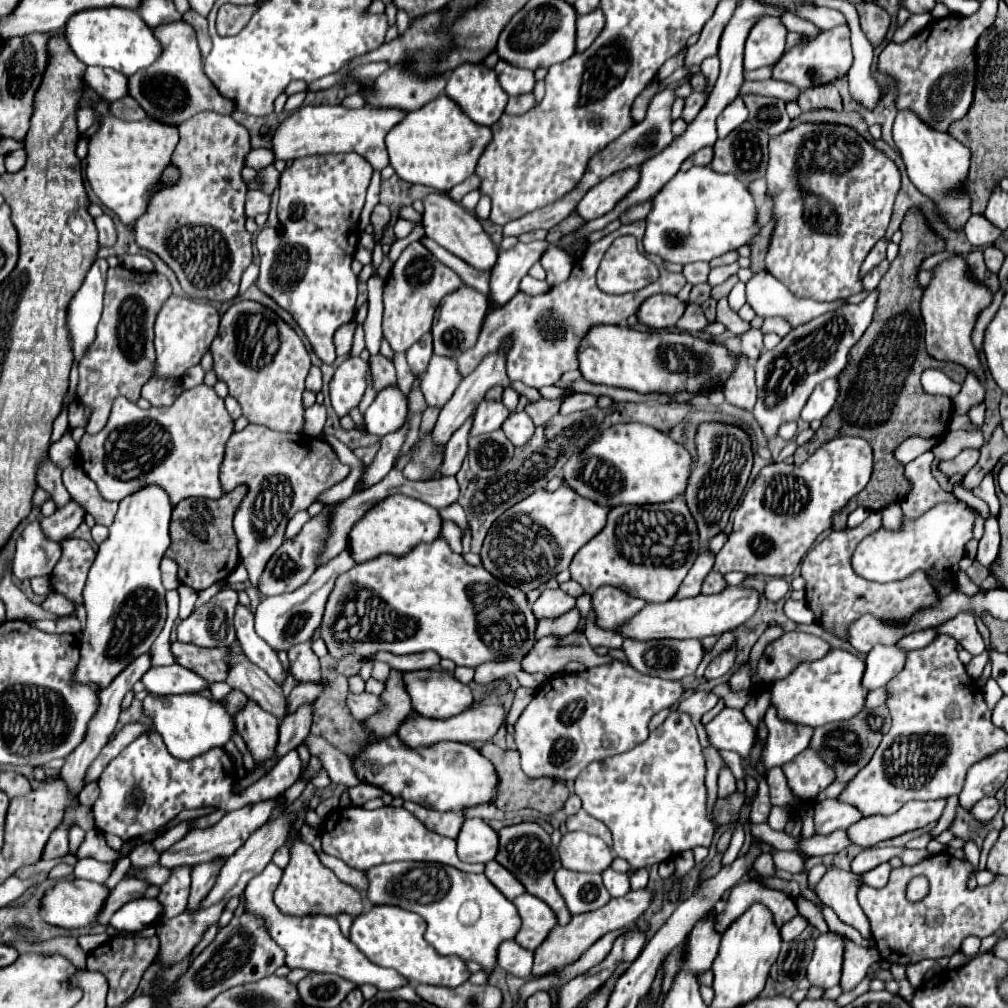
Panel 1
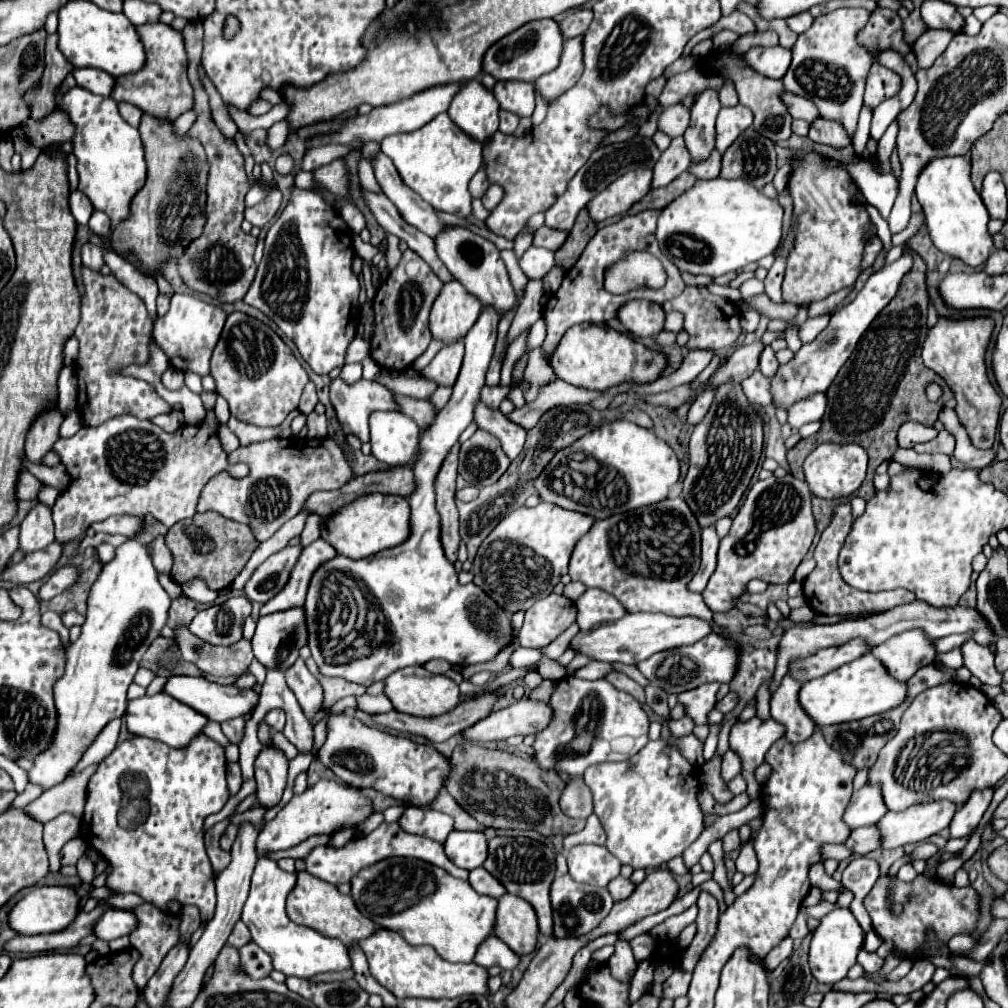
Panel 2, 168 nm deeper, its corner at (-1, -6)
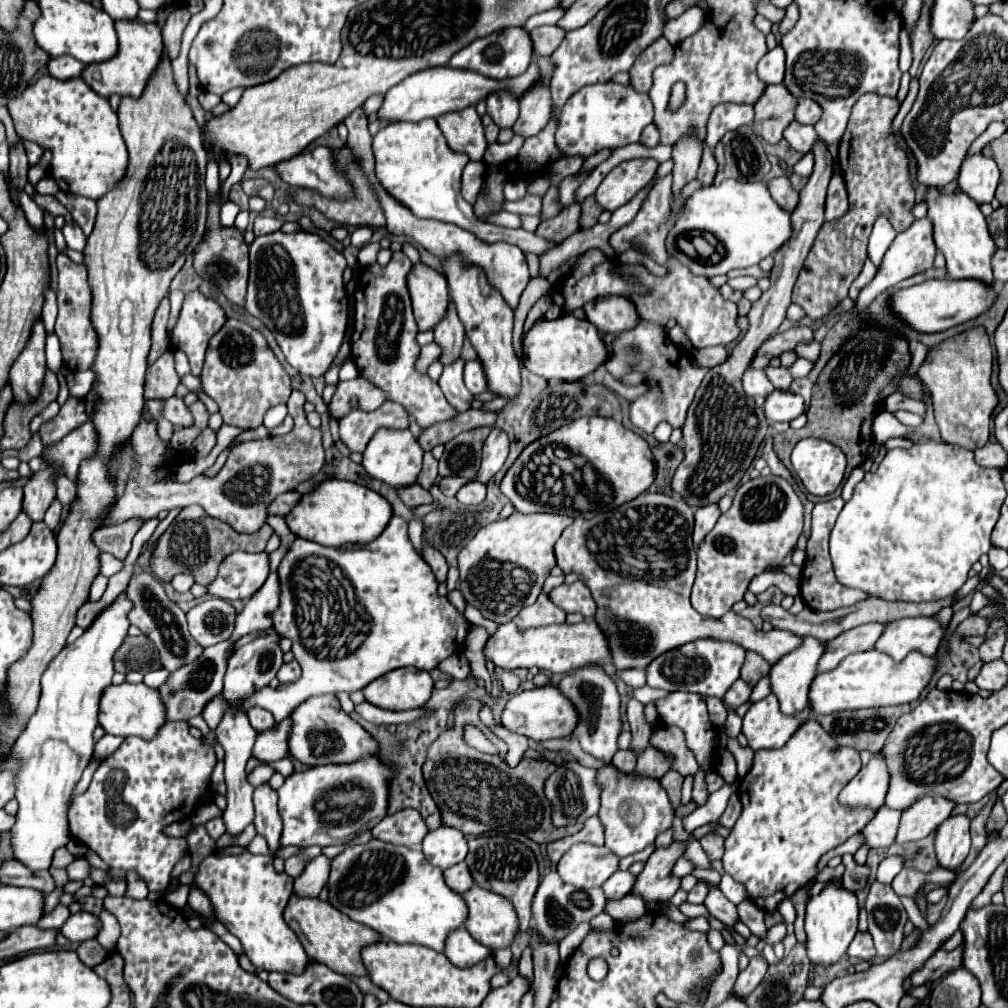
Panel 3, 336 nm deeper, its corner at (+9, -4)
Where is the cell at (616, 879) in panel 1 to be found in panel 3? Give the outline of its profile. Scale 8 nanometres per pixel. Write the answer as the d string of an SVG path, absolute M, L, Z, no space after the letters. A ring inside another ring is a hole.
M615 872L601 888L607 900L619 900L631 892L633 884L635 884L635 876L631 872Z

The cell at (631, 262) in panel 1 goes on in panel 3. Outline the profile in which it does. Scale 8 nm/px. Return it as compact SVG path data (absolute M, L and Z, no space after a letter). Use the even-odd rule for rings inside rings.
M669 258L667 263L668 273L664 277L653 276L645 266L641 264L624 264L621 272L625 276L641 278L641 283L649 288L647 294L629 294L627 298L635 304L639 316L647 322L655 322L665 326L669 320L675 320L689 342L695 348L707 348L707 346L731 346L741 330L737 326L737 306L729 300L725 300L719 294L719 288L711 286L705 276L695 276L687 266L681 264L675 258Z

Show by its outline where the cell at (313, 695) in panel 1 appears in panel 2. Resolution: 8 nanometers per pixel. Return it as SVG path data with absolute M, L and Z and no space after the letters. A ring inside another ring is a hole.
M271 710L271 712L267 712L265 722L267 722L273 730L281 732L281 730L283 730L283 724L285 724L285 712L283 712L283 710Z

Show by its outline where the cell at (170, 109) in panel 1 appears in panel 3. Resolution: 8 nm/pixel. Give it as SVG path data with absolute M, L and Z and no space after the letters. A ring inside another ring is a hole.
M125 20L125 22L117 22L115 30L117 30L117 38L119 38L117 56L111 58L109 62L87 66L83 80L103 98L109 98L113 94L139 98L147 86L147 80L157 70L159 58L163 54L161 28L157 24L145 24L141 20Z

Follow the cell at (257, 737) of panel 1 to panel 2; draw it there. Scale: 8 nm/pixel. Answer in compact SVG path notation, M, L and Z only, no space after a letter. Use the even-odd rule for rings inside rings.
M267 746L255 760L255 780L257 780L257 802L263 808L273 808L281 802L289 760L275 746Z

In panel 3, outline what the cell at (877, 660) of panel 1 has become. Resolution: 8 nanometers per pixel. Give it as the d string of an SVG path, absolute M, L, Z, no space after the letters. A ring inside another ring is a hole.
M901 618L885 628L875 644L875 650L889 654L895 662L903 662L913 650L923 656L935 656L941 636L941 624L933 618Z

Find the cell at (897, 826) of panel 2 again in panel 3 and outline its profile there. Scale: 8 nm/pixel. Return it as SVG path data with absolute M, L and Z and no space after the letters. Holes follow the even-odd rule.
M923 796L919 802L903 810L901 822L897 828L895 844L913 842L929 836L937 830L937 826L949 818L953 810L953 802L941 796Z

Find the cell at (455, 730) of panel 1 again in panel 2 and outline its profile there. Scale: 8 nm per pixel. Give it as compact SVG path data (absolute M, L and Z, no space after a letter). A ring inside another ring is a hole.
M521 698L509 708L497 710L477 722L475 726L467 728L463 734L467 740L473 742L493 742L493 740L507 740L511 736L533 736L541 732L551 722L551 706L549 702L539 702L531 698Z

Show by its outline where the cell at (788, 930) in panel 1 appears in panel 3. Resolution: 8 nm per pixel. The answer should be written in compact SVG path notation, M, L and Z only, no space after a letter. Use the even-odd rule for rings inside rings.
M763 954L751 958L749 966L743 972L739 972L739 978L737 978L735 986L733 986L733 992L737 996L747 998L757 988L757 984L763 980L763 976L767 974L767 968L769 968L769 964L767 964Z

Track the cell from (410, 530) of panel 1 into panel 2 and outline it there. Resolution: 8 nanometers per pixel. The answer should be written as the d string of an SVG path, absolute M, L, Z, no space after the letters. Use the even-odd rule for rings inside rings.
M377 492L359 496L359 500L345 504L335 514L321 520L321 536L337 550L337 554L343 554L351 560L361 560L401 544L409 536L409 512L409 502L403 496Z

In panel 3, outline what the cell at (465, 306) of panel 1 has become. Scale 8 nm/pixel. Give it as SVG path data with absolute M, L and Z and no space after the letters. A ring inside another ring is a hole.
M421 264L413 266L407 282L419 330L433 330L445 318L451 304L445 276L439 270Z

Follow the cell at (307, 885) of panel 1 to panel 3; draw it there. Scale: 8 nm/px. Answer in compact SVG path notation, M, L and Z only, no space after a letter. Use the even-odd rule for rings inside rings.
M293 894L285 908L285 922L299 936L311 960L321 962L339 974L365 976L367 970L361 962L359 952L363 946L381 940L381 936L375 930L369 930L369 926L353 922L349 916L341 914L335 906L331 906L329 902L323 902L321 898L301 898Z

